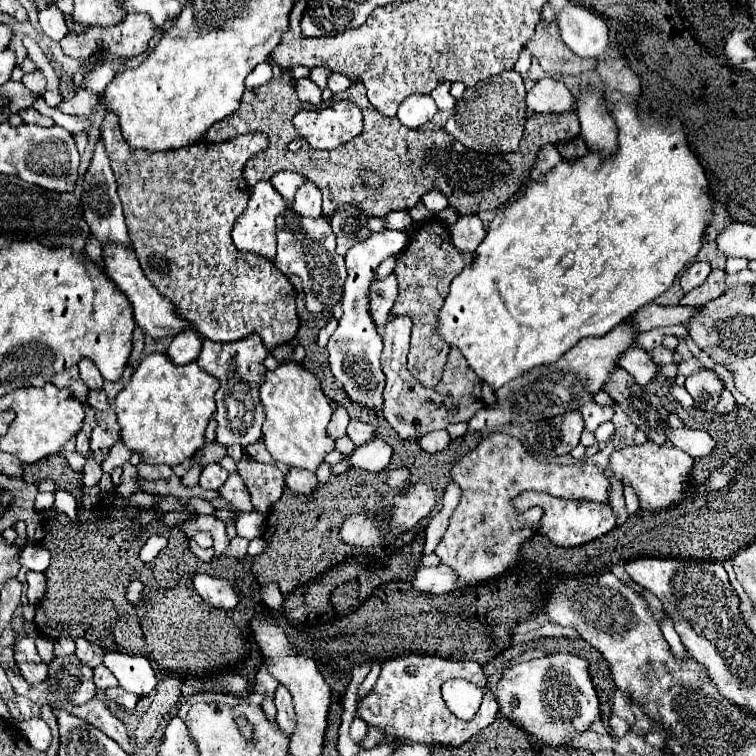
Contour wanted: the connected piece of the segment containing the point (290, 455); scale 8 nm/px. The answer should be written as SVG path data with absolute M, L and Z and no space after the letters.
M291 362L265 374L261 386L261 404L265 408L263 442L273 460L285 466L305 468L315 472L325 456L335 448L335 440L327 436L327 424L331 420L331 404L325 398L319 380L303 366Z

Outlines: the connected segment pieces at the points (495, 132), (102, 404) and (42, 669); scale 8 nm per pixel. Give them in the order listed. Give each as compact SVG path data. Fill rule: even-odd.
M515 70L501 72L497 76L485 78L473 88L467 88L457 102L455 114L449 116L445 130L459 140L463 146L471 146L475 152L515 152L525 132L527 120L527 92L523 88L523 78Z
M89 390L87 402L89 402L93 408L107 410L107 396L105 396L105 390Z
M26 662L19 665L21 675L29 686L37 686L47 678L49 664L41 662L38 664ZM27 672L27 674L25 674Z

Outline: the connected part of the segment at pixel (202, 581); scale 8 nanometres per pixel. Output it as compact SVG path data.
M197 574L193 578L193 586L195 586L195 592L211 606L215 608L225 608L225 610L231 610L235 608L237 604L237 594L235 594L235 588L221 580L221 578L213 578L213 576L207 576L207 574Z

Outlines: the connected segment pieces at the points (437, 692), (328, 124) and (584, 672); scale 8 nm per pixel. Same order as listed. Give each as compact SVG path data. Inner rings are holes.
M407 654L383 662L381 674L373 690L361 698L357 704L357 718L365 720L371 728L379 728L387 740L401 740L401 746L407 744L441 744L441 746L461 746L473 734L489 726L497 716L497 702L493 696L483 696L479 712L473 720L463 722L455 718L443 698L441 684L451 678L465 678L477 686L487 686L487 676L483 674L477 662L467 660L449 660L441 656L427 654Z
M337 100L323 110L299 110L293 126L315 150L337 148L363 130L363 114L351 100Z
M559 652L559 654L549 654L549 656L543 656L543 658L537 658L537 660L519 662L515 666L511 666L501 680L509 680L509 686L515 688L515 694L519 698L523 698L523 706L519 706L519 698L517 698L515 712L501 712L501 714L507 720L521 726L527 734L537 736L541 742L545 742L549 746L559 746L559 744L565 744L565 742L577 738L579 734L587 732L591 728L591 724L595 720L599 720L599 716L601 716L597 690L595 690L595 686L591 682L591 674L589 674L589 662L575 656L575 654Z

